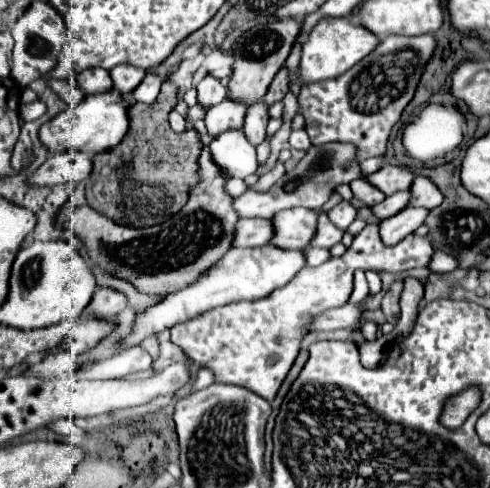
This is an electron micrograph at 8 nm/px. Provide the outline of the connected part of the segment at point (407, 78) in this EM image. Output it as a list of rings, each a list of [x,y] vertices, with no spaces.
[[[388,35],[370,55],[358,61],[344,75],[304,85],[298,95],[298,103],[306,121],[304,129],[312,145],[320,147],[324,143],[352,143],[356,147],[358,163],[382,155],[386,151],[390,131],[412,99],[434,47],[436,43],[432,35]]]

